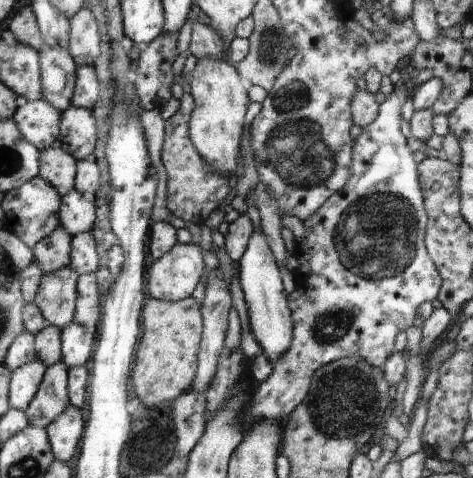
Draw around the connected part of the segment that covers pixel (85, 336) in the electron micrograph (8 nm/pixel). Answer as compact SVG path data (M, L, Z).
M72 322L61 330L61 352L64 354L64 362L70 368L78 368L85 365L92 354L94 346L94 334L90 334L87 328L78 322Z

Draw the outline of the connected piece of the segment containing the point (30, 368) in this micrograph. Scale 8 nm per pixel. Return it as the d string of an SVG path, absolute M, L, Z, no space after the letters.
M37 358L12 373L9 387L9 404L15 409L25 411L36 394L40 383L44 382L48 367Z

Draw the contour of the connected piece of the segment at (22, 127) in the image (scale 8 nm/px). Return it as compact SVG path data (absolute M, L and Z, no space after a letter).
M20 101L12 116L26 142L34 144L39 151L48 148L58 138L60 112L50 101Z

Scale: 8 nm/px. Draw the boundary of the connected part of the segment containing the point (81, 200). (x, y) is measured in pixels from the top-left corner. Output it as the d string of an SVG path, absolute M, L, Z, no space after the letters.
M74 189L68 195L61 197L60 226L70 233L70 236L91 232L94 224L94 202Z

